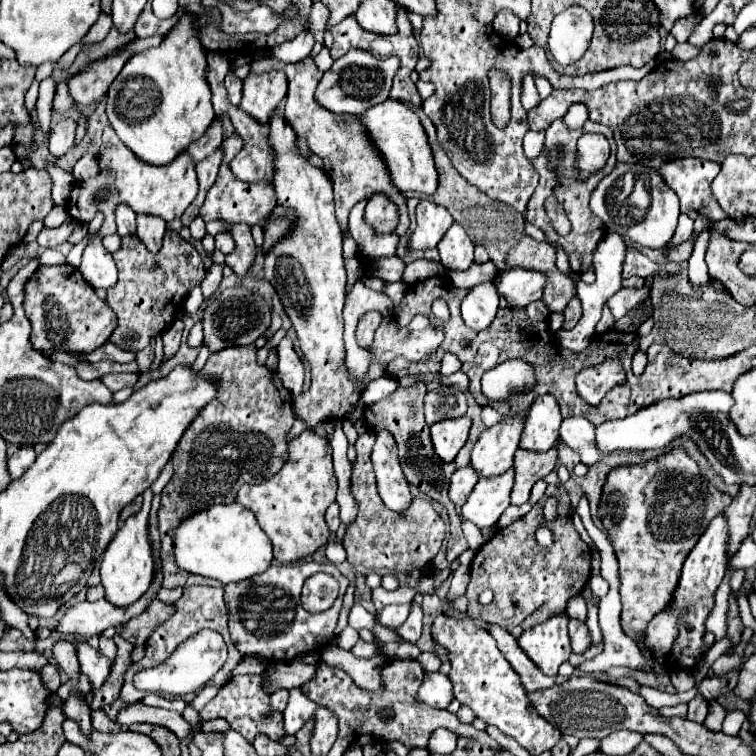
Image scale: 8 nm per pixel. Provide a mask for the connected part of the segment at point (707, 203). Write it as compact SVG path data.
M684 157L684 159L666 161L658 171L664 177L664 181L680 197L680 209L682 209L682 213L686 213L692 219L702 217L702 219L710 219L710 221L718 221L718 219L726 217L726 213L720 209L720 205L716 203L716 199L710 193L710 183L720 173L720 165L718 163L704 161L704 159L698 159L698 157Z

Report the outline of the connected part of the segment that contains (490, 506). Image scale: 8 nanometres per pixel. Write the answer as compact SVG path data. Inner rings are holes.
M514 469L502 473L500 477L480 479L470 493L466 505L460 509L462 517L478 527L494 525L504 509L510 505L510 489L514 481Z

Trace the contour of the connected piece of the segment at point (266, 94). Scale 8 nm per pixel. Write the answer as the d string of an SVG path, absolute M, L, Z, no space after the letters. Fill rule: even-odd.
M270 71L264 75L250 73L244 79L244 97L240 109L246 111L256 121L268 123L278 103L286 97L286 89L288 89L286 77L280 71Z

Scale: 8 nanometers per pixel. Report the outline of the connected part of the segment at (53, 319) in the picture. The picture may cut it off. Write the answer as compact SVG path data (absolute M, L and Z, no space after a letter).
M40 265L36 273L24 283L24 311L32 325L30 341L38 351L82 351L90 353L104 345L116 327L114 311L98 299L92 285L82 277L82 273L72 265Z

